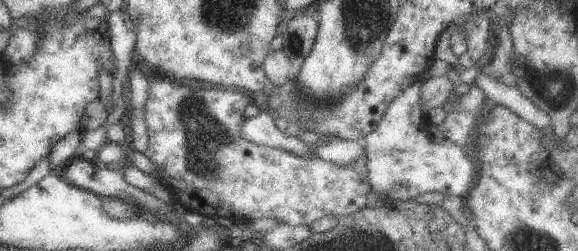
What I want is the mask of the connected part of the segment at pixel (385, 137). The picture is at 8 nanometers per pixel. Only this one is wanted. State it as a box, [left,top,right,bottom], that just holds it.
[363,81,478,201]

